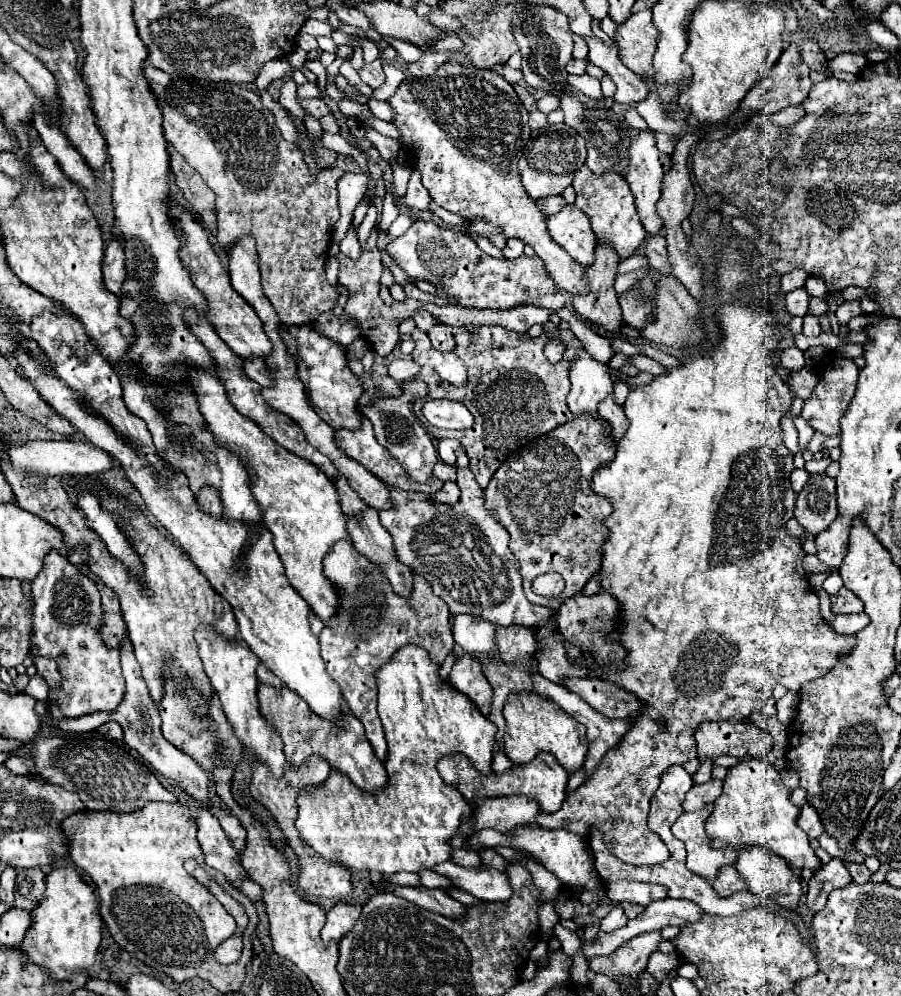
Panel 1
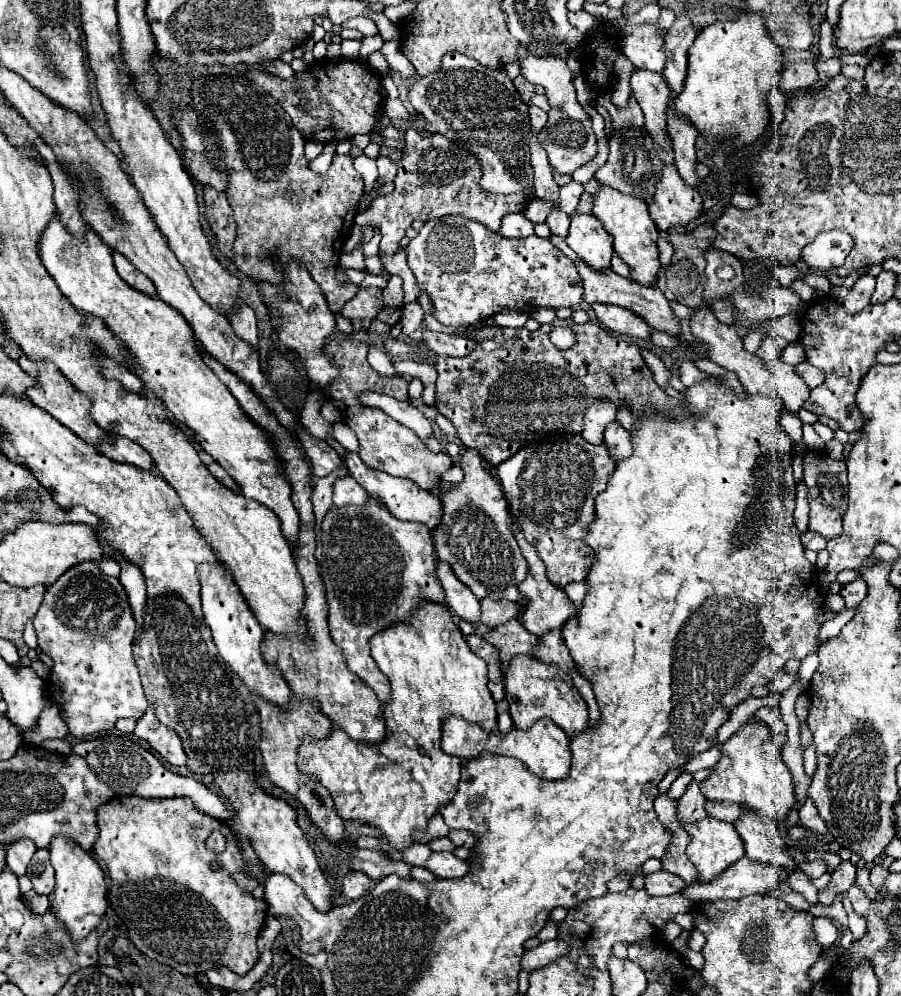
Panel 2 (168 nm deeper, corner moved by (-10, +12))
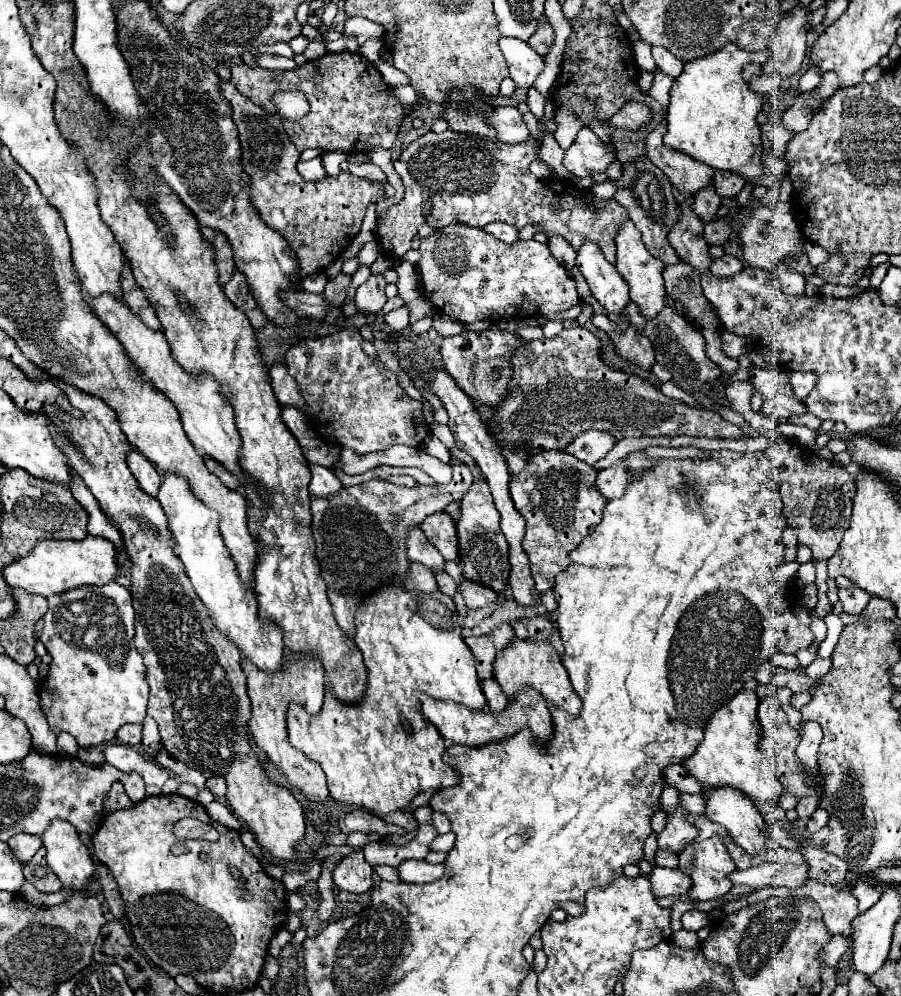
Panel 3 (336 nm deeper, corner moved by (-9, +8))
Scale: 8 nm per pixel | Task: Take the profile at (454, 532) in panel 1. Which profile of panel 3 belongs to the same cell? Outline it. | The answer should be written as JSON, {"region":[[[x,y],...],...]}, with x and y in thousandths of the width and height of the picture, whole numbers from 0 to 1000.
{"region":[[[532,481],[523,487],[523,493],[512,501],[512,519],[507,523],[507,539],[509,539],[509,565],[512,577],[518,583],[532,585],[536,589],[556,595],[563,591],[563,581],[567,575],[565,565],[565,545],[554,531],[554,513],[547,507],[545,493],[541,483]]]}

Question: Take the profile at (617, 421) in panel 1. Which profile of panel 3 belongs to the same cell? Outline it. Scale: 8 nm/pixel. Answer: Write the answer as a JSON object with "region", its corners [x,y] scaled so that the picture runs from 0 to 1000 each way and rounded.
{"region":[[[694,459],[687,461],[683,467],[665,473],[663,477],[663,489],[665,493],[678,501],[678,499],[689,499],[696,487],[696,469],[694,469]]]}

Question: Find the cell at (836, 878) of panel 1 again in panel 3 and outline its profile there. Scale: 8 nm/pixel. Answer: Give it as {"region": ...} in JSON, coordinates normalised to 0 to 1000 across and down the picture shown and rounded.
{"region":[[[897,883],[885,893],[889,893],[887,901],[902,903],[909,909],[909,913],[913,915],[913,925],[920,933],[920,939],[933,937],[942,941],[945,923],[953,919],[951,903],[947,899],[947,889],[940,891],[940,895],[927,895],[927,891],[918,891],[905,883]]]}

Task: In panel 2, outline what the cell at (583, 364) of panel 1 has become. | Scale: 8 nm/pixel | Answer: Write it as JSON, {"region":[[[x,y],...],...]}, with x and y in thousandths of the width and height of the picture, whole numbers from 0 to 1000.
{"region":[[[675,401],[661,403],[648,419],[646,439],[657,447],[668,447],[670,433],[675,429],[675,425],[679,425],[679,423],[684,423],[684,407]]]}

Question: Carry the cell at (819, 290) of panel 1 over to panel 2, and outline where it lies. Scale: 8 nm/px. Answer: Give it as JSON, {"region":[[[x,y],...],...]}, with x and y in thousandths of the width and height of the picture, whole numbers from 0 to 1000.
{"region":[[[917,232],[910,234],[903,244],[897,244],[888,252],[897,268],[903,268],[910,276],[917,276],[919,270],[932,268],[946,250],[946,238],[939,232]]]}

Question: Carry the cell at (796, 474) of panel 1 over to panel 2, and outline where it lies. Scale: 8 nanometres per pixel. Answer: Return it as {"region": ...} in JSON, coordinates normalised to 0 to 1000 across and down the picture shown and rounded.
{"region":[[[889,483],[883,489],[883,513],[881,513],[881,525],[886,535],[892,535],[897,529],[897,490],[893,485]]]}

